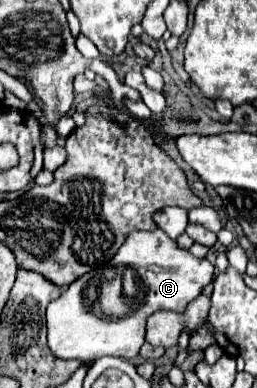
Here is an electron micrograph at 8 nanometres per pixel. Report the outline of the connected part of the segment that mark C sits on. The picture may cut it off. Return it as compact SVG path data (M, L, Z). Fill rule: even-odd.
M136 231L130 233L126 243L118 249L116 257L98 273L92 275L92 287L86 283L86 275L68 285L62 295L52 301L46 309L48 323L48 347L58 359L80 359L84 365L92 365L96 359L104 355L136 359L140 355L140 347L144 343L146 333L146 317L156 311L174 311L184 313L186 307L202 293L204 285L210 285L214 279L214 265L208 259L196 259L190 251L182 251L176 241L166 237L164 231ZM86 287L90 287L90 301Z

